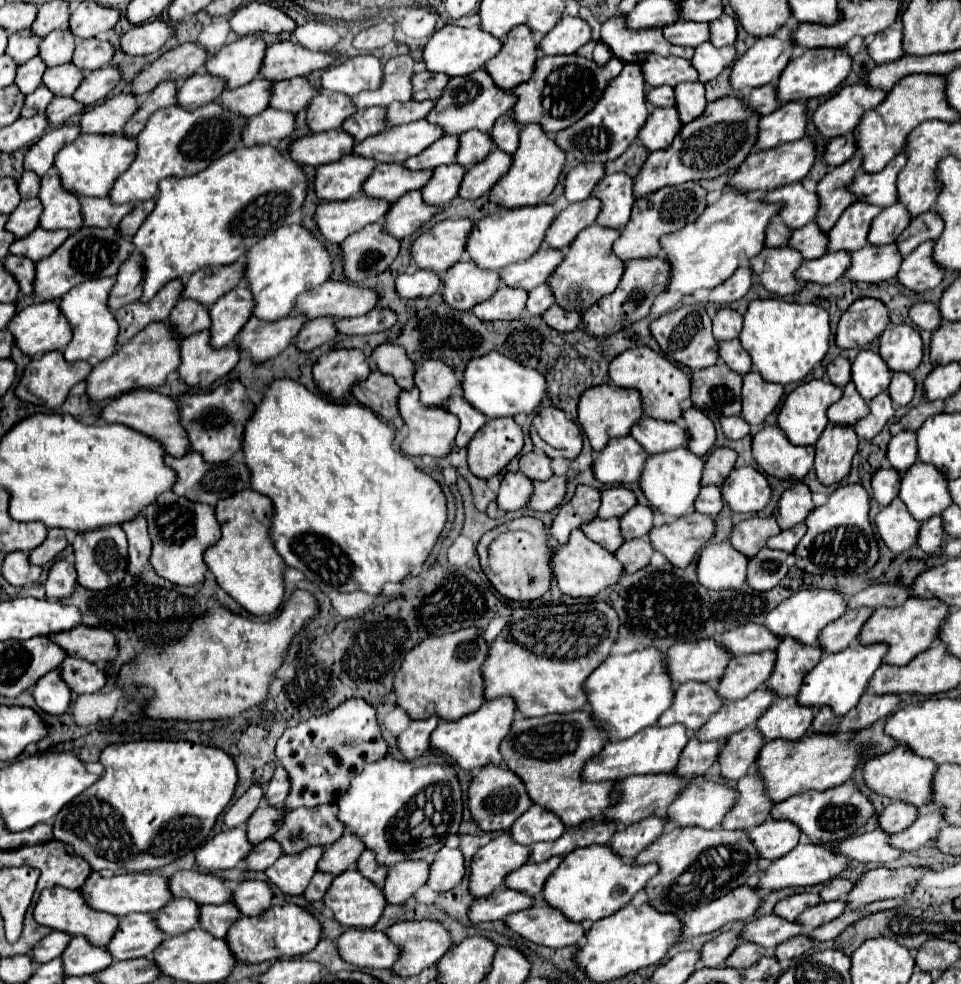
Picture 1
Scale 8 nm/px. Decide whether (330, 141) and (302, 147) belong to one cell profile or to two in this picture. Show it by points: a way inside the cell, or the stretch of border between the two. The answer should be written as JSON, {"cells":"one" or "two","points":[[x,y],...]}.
{"cells":"one","points":[[316,141]]}

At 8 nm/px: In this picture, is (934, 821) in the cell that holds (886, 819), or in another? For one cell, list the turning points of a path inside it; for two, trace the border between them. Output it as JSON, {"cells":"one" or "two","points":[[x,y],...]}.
{"cells":"two","points":[[889,836],[907,829],[908,825],[911,825],[912,821],[916,820],[921,811]]}

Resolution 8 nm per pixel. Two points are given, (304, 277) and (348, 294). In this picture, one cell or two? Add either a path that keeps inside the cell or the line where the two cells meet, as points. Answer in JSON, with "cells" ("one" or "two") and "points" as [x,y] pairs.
{"cells":"two","points":[[294,313],[297,296],[313,288],[318,288],[321,284],[330,280]]}

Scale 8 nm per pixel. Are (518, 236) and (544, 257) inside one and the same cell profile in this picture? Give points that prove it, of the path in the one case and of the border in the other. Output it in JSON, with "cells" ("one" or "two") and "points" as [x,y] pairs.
{"cells":"two","points":[[498,271],[501,271],[501,268],[505,268],[509,264],[528,260],[544,243]]}

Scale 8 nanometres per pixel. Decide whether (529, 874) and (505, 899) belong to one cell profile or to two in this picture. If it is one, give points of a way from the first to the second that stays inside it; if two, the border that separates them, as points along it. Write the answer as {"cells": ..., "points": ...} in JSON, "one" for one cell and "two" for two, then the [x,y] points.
{"cells":"two","points":[[504,887],[510,888],[511,890],[516,890],[517,892],[523,892],[524,895],[530,896],[532,899],[536,899],[538,901]]}

